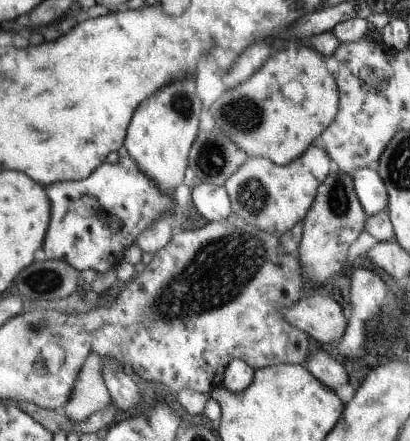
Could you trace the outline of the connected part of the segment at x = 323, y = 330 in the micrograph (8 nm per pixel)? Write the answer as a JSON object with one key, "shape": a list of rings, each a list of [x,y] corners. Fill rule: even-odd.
{"shape":[[[316,292],[304,296],[292,307],[286,306],[281,316],[294,327],[314,337],[324,347],[342,337],[348,327],[342,305],[338,305],[332,297]]]}

